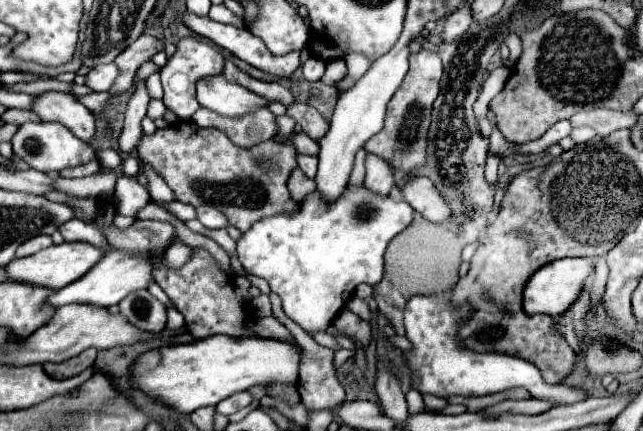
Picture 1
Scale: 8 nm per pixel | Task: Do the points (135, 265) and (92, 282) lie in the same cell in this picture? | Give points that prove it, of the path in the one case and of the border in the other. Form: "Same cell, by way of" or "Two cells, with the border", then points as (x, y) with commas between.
Same cell, by way of (114, 271)

